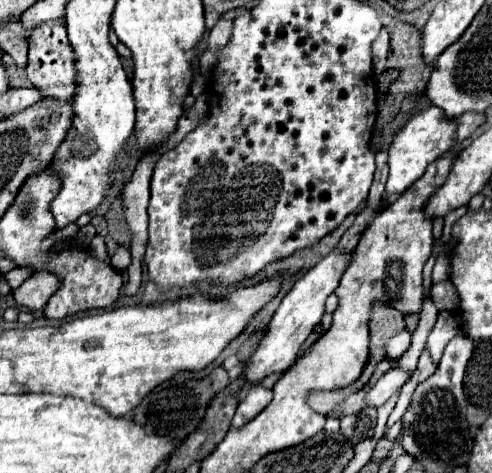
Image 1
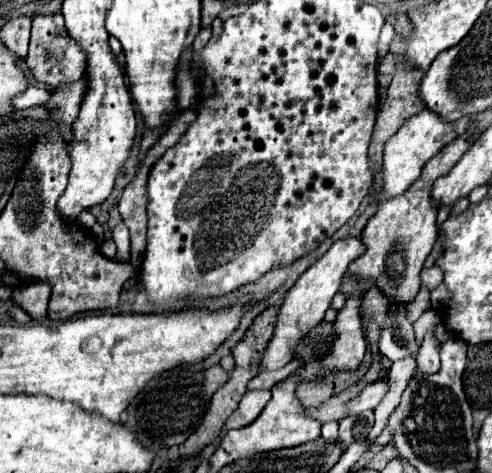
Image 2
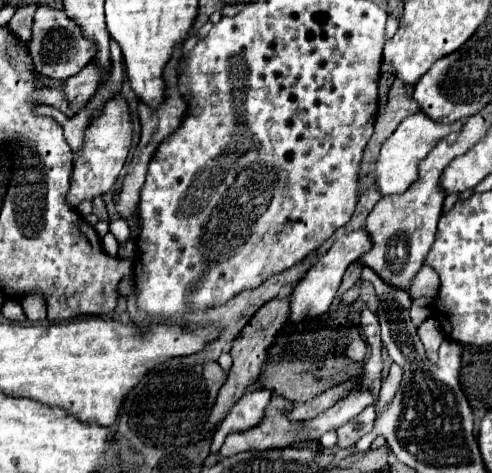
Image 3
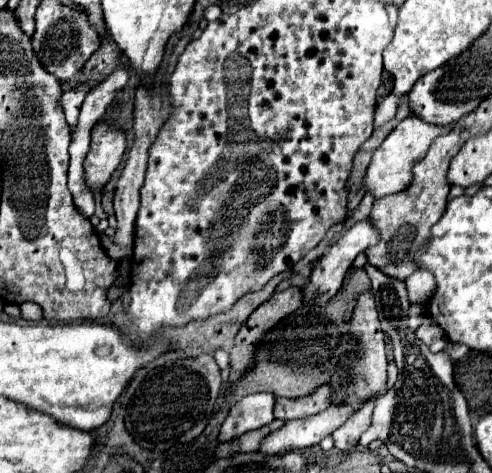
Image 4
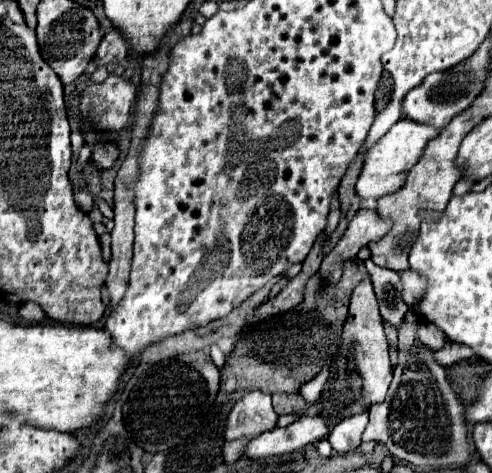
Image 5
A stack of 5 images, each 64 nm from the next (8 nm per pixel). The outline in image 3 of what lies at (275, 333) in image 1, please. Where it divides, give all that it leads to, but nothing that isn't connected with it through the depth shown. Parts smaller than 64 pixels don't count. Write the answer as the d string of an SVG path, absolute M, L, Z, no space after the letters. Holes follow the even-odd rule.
M358 228L350 234L344 234L340 236L332 248L322 256L318 258L318 262L308 270L308 274L298 282L298 286L294 288L292 292L292 304L290 304L290 320L298 322L306 316L318 316L318 314L324 314L328 312L338 288L340 288L340 282L342 282L342 276L346 272L346 268L358 260L362 254L366 254L368 250L372 248L372 238L368 236L368 232L364 228Z

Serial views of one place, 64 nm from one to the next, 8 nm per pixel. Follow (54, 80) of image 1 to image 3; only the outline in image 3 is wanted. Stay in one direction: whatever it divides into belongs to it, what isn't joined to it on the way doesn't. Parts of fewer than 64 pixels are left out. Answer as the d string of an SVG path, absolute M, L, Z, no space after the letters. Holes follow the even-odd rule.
M48 4L38 6L34 14L32 40L28 44L28 50L36 70L50 80L68 80L96 56L96 44L82 36L80 26L74 20L70 20L62 8L54 8Z

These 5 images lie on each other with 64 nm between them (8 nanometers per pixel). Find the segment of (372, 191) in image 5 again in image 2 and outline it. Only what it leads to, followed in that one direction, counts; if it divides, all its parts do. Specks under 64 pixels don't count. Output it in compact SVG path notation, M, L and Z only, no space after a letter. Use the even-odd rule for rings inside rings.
M426 108L420 114L410 116L384 146L382 178L384 178L386 196L392 198L396 194L404 194L406 188L410 188L410 184L414 180L418 180L422 164L428 162L430 156L436 154L440 148L444 148L448 142L452 142L452 138L464 134L468 124L470 124L470 118L460 118L454 124L452 122L444 122L434 112L428 112Z

